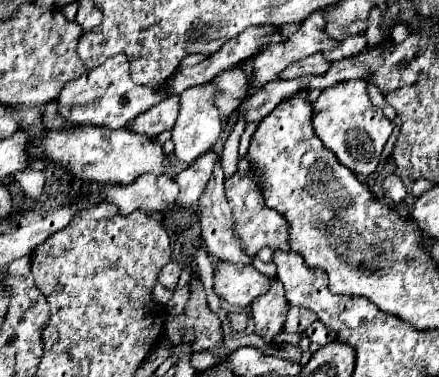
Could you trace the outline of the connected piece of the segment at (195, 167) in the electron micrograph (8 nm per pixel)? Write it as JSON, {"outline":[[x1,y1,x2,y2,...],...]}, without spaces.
{"outline":[[208,152,206,156,200,156,198,160,194,160,186,170,182,170,174,178,174,182,178,182,180,186,180,194,176,202,180,208,190,208,202,196,216,160,218,160,218,154]]}

